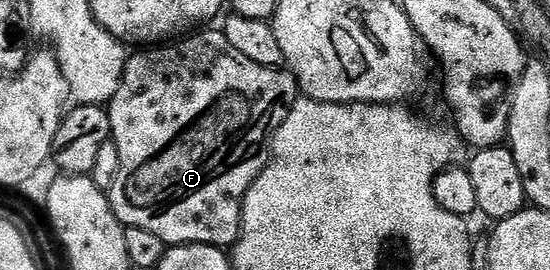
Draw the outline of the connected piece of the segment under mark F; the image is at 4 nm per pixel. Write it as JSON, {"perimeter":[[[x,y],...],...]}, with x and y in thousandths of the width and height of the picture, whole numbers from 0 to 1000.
{"perimeter":[[[404,115],[360,119],[335,130],[295,170],[275,170],[265,185],[247,189],[253,193],[247,207],[245,196],[233,204],[231,241],[224,248],[224,285],[216,296],[216,326],[198,374],[200,515],[209,522],[213,585],[218,589],[213,659],[198,704],[198,737],[209,800],[225,837],[271,852],[271,867],[285,867],[285,881],[293,881],[298,907],[384,904],[389,919],[413,926],[435,878],[445,719],[456,700],[464,663],[478,641],[478,615],[489,589],[485,515],[495,500],[509,433],[536,381],[545,337],[536,281],[520,248],[473,244],[469,230],[445,215],[445,200],[436,200],[433,185],[424,185],[424,170],[416,170],[416,141],[409,141]]]}

